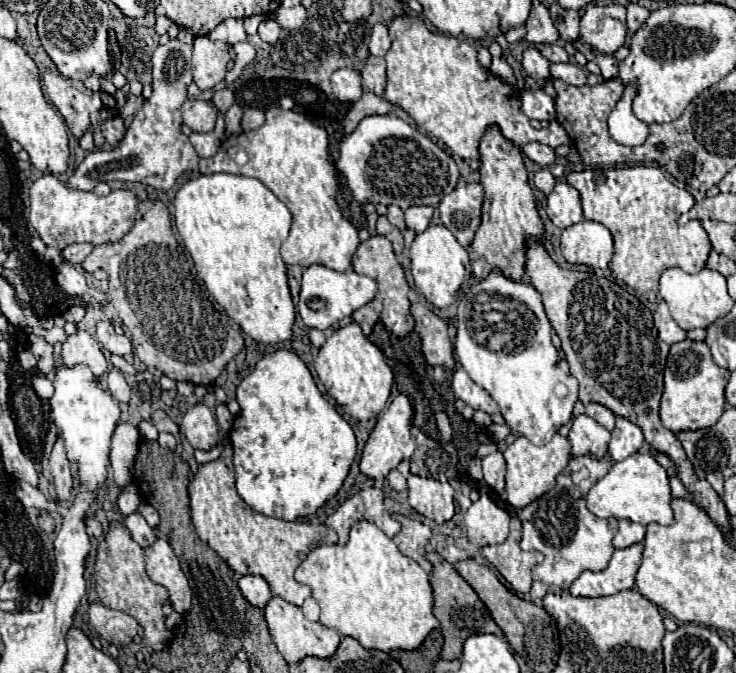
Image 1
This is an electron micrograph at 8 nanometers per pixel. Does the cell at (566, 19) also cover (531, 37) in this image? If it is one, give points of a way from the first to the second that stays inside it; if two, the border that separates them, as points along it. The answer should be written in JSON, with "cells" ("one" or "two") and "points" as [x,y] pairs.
{"cells":"two","points":[[549,8],[551,19],[553,19],[554,26],[558,29],[558,32],[560,33],[560,42]]}

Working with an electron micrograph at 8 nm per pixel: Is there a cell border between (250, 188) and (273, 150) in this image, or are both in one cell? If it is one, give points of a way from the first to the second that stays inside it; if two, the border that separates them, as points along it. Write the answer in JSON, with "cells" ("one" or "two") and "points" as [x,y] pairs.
{"cells":"two","points":[[201,175],[230,173],[257,178],[286,204],[290,214],[292,214],[292,225],[288,237],[281,245],[281,255],[284,261]]}

